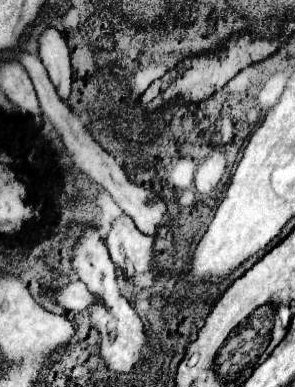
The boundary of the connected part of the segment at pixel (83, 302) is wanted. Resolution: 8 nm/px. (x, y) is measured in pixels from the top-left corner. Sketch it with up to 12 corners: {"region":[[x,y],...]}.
{"region":[[81,281],[47,289],[65,309],[85,311],[99,301]]}

